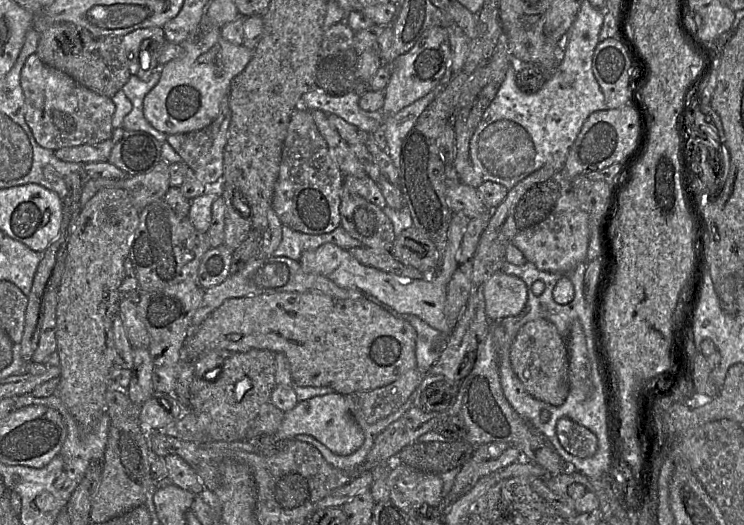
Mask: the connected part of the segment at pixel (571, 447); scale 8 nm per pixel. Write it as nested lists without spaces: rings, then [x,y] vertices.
[[[562,417],[557,421],[556,433],[563,448],[573,456],[588,458],[597,451],[597,436],[568,417]]]

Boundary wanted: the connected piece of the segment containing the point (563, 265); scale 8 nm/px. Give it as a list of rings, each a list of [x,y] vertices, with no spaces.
[[[564,191],[558,198],[549,216],[538,225],[529,229],[520,230],[512,243],[525,256],[527,262],[534,264],[539,270],[567,274],[578,265],[586,262],[591,228],[588,214],[580,208],[580,205],[571,191]]]

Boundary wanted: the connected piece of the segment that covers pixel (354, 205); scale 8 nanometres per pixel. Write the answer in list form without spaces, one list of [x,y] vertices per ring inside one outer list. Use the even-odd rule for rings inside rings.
[[[343,185],[339,212],[340,227],[364,248],[390,251],[396,235],[382,209]]]

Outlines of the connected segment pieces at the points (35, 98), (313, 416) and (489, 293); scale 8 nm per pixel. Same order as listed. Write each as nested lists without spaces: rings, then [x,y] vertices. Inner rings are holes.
[[[36,54],[25,61],[20,72],[20,85],[25,100],[25,121],[41,147],[55,151],[63,147],[96,144],[111,137],[115,111],[112,99],[46,65]]]
[[[335,392],[298,402],[291,410],[284,412],[283,421],[275,434],[281,439],[292,439],[296,435],[307,434],[331,452],[341,456],[352,454],[365,440],[360,425],[349,412],[345,396]]]
[[[502,271],[492,275],[484,286],[485,311],[490,321],[517,316],[524,309],[527,298],[525,282]]]

